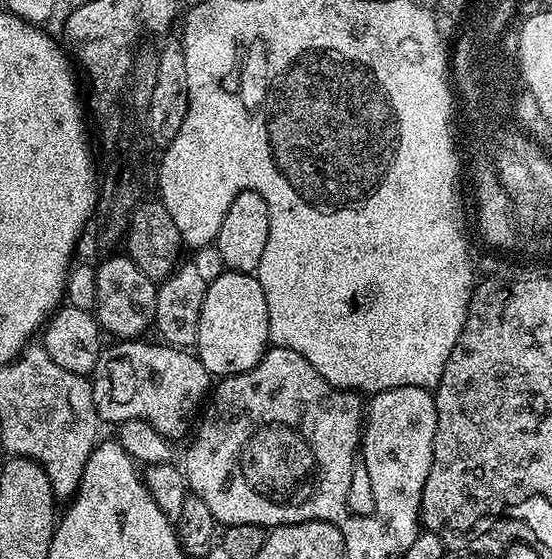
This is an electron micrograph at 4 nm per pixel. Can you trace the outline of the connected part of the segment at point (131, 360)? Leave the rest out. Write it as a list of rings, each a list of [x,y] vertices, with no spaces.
[[[121,340],[112,343],[111,348],[110,346],[106,347],[100,353],[90,381],[94,407],[100,423],[118,426],[129,420],[143,419],[156,428],[157,432],[166,436],[168,440],[176,440],[175,438],[181,438],[187,432],[190,433],[210,393],[213,378],[201,364],[196,353],[180,347],[169,346],[163,342],[153,344],[147,341]]]

